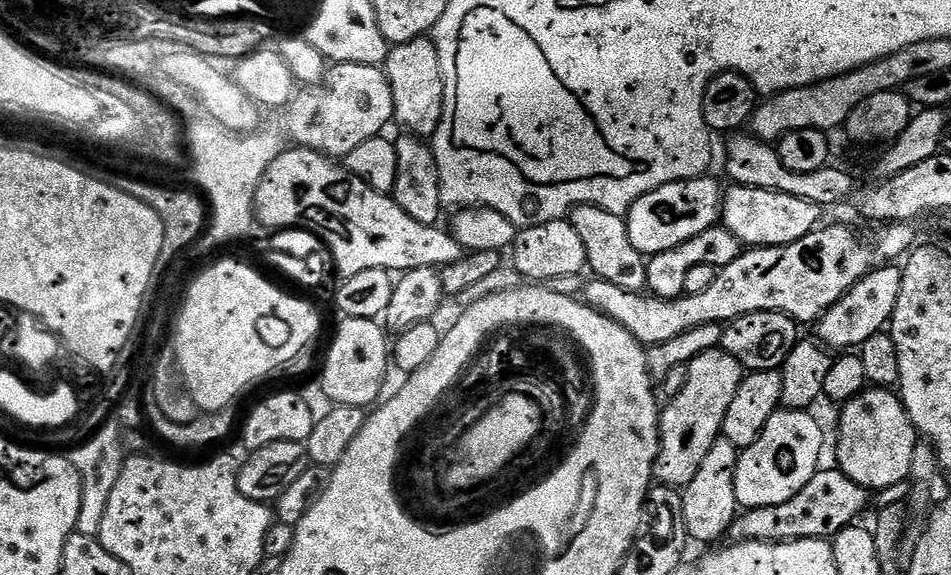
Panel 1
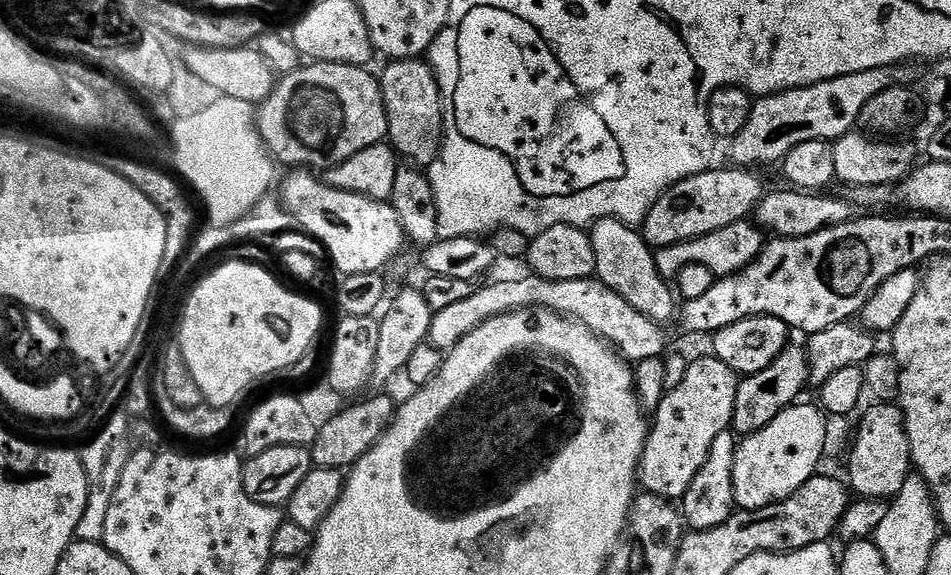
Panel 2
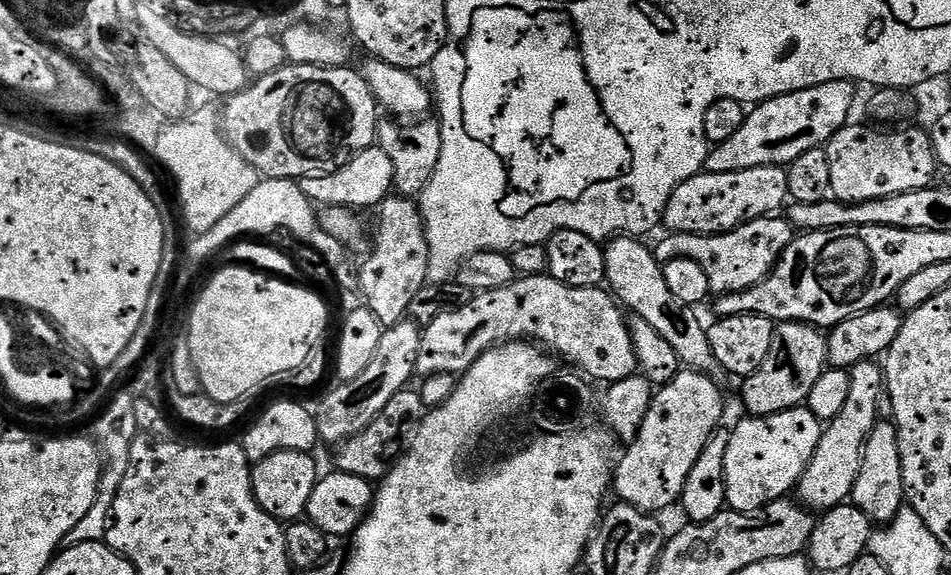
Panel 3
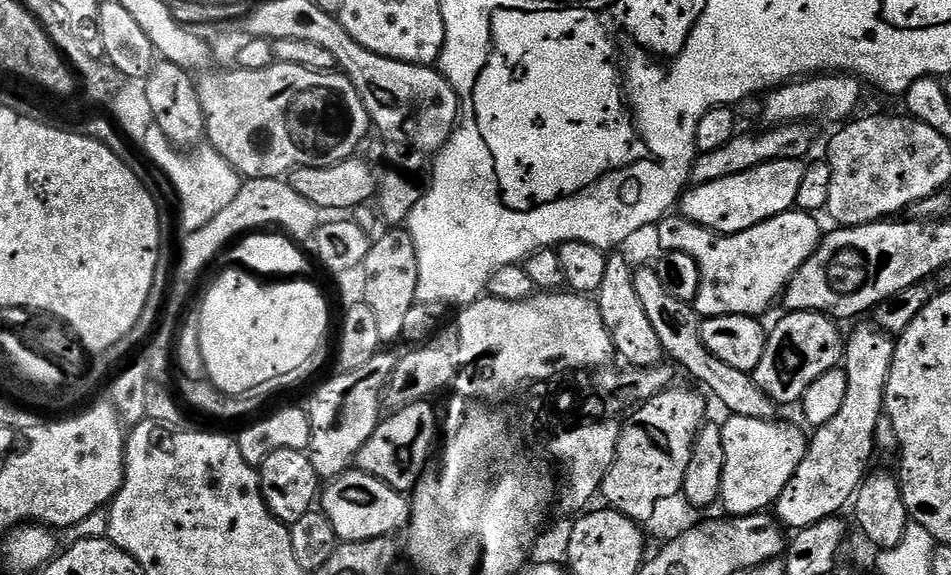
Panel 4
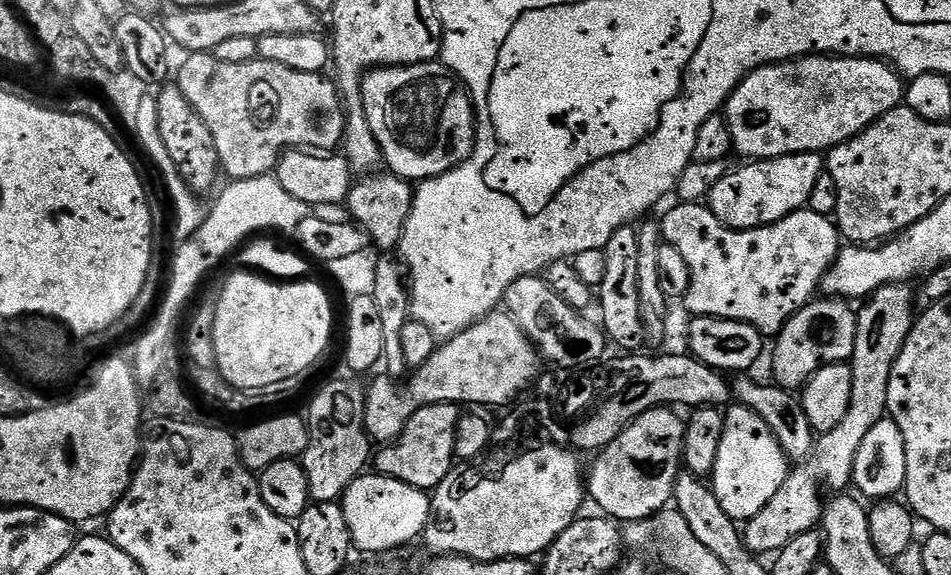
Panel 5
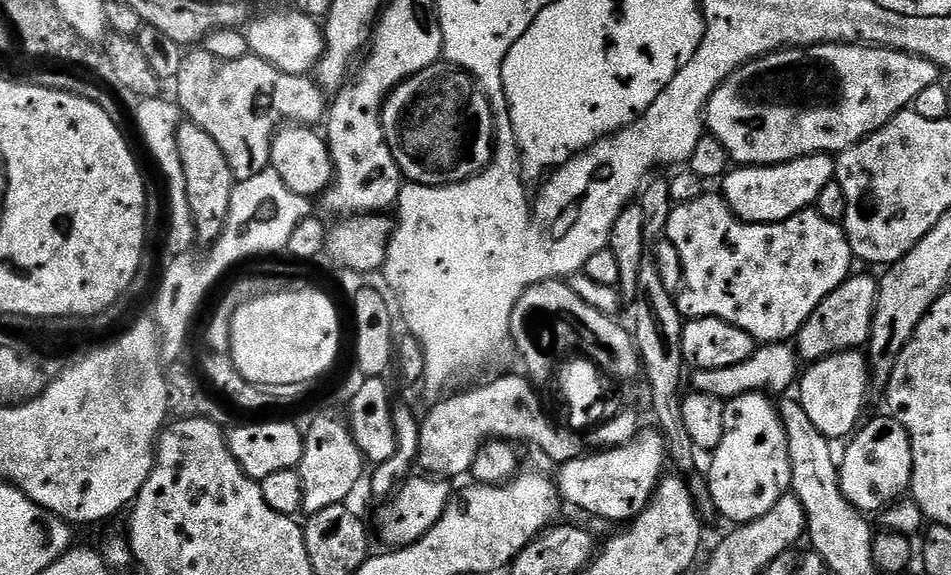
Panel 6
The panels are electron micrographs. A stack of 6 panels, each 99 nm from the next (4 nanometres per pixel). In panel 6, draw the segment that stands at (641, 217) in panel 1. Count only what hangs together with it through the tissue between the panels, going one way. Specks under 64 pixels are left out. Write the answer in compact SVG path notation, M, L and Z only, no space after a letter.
M831 155L803 156L785 164L736 166L724 173L719 181L728 209L746 224L777 224L789 220L815 205L818 194L833 183L836 161Z

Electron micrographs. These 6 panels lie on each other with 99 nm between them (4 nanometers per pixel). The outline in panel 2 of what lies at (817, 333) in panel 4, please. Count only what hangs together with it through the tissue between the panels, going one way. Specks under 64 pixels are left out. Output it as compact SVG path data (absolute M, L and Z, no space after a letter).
M789 346L762 370L753 376L745 376L738 386L738 398L734 398L734 418L732 419L731 431L735 432L737 437L743 438L762 430L782 410L792 407L801 399L804 388L808 383L808 353L803 347L795 348Z

